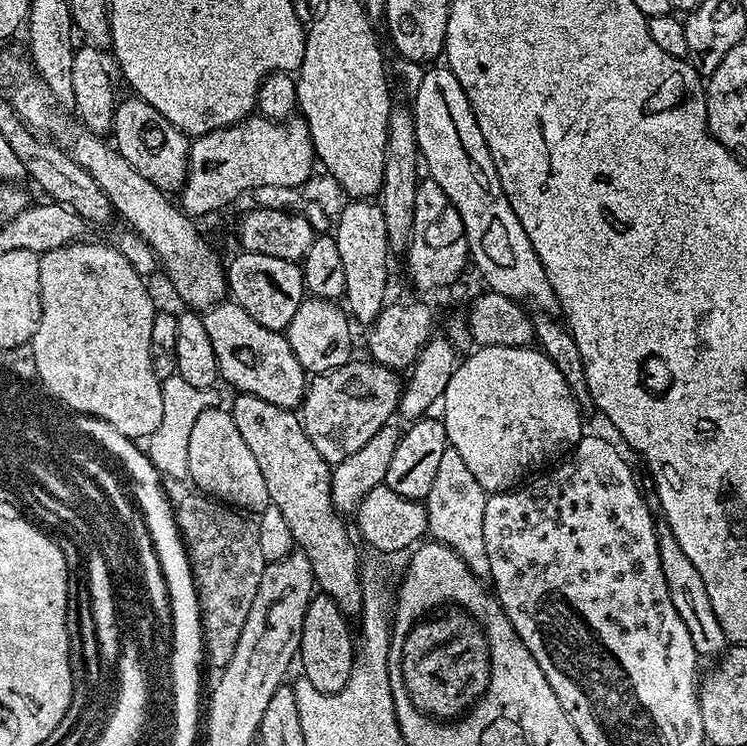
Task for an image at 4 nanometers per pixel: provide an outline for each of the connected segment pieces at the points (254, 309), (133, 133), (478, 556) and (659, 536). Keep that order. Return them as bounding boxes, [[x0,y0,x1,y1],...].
[[226,250,306,332],[110,98,190,194],[426,446,490,578],[656,522,726,657]]

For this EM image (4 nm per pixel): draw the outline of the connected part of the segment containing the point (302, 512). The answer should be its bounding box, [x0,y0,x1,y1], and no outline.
[230,394,362,617]

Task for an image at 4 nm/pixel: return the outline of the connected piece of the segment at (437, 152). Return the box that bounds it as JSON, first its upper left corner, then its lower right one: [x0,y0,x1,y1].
[410,66,560,314]

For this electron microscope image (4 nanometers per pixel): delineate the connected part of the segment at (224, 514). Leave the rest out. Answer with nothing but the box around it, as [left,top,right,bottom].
[175,495,266,670]

